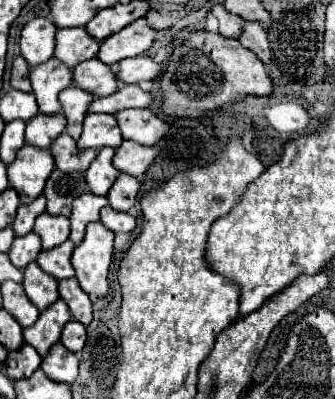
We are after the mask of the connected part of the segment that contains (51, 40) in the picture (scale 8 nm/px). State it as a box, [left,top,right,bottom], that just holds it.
[21,17,57,65]

